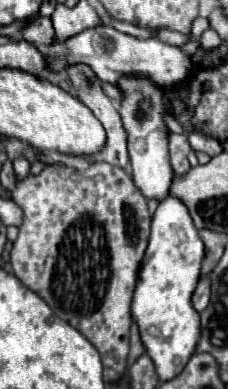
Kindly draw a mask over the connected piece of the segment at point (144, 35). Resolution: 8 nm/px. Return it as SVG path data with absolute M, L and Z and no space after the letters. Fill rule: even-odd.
M102 17L101 20L102 20L102 23L105 25L114 25L114 28L116 30L122 33L132 35L134 37L141 38L141 39L154 38L155 37L154 33L155 31L157 31L157 30L140 28L136 25L132 25L126 22L120 22L118 20L114 20L113 22L111 18L106 18L106 17Z

